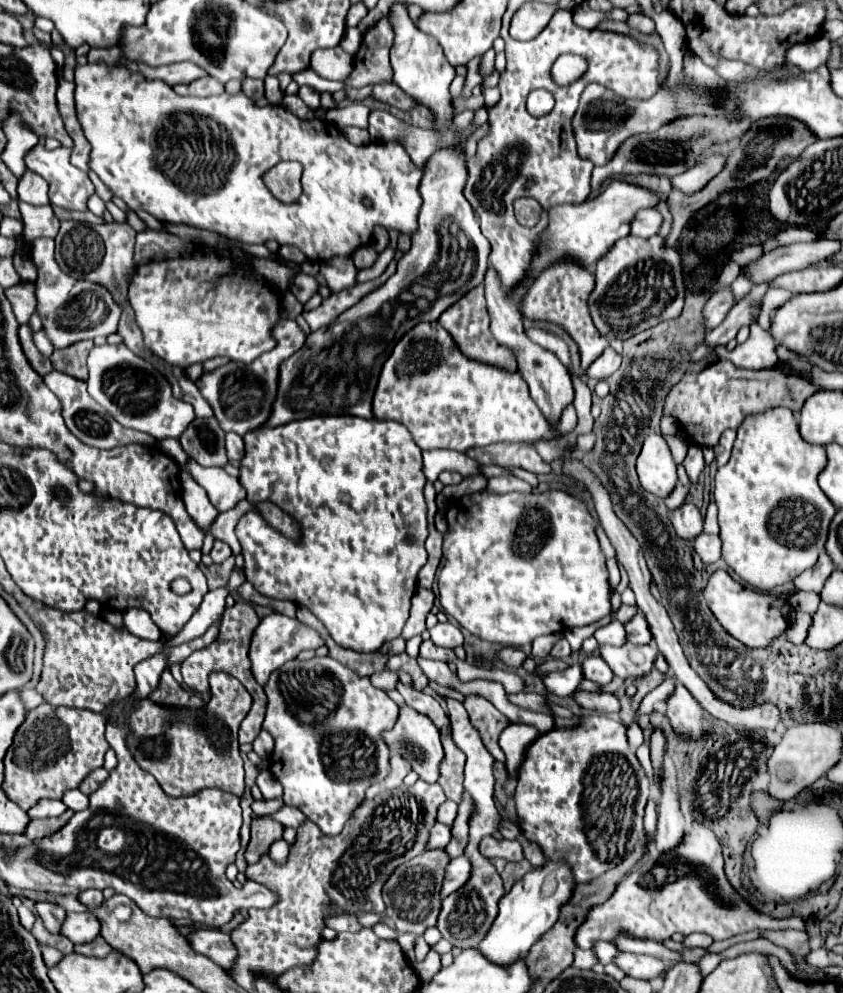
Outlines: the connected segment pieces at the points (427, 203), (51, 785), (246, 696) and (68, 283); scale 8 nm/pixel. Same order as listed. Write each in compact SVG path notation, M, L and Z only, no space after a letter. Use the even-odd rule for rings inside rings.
M460 145L442 149L430 157L424 165L424 177L418 189L424 203L418 213L418 229L412 233L410 251L400 257L396 273L382 287L344 311L330 327L310 333L304 347L282 363L278 399L266 421L268 427L304 417L330 415L342 409L344 415L374 419L374 389L394 343L398 343L414 323L436 321L446 307L480 285L488 269L490 243L482 235L470 203L462 195L466 179L466 159L460 155ZM336 361L344 361L344 385L342 369ZM336 393L340 393L344 401L332 407Z
M40 705L32 711L28 711L26 723L16 731L14 743L10 745L6 757L4 757L4 783L2 789L20 809L28 811L32 805L36 805L40 799L62 799L64 791L76 789L82 779L94 771L96 767L102 767L104 753L110 749L106 737L104 737L104 717L94 711L82 711L76 707L54 707L54 705Z
M212 673L210 675L210 701L202 709L186 709L186 707L166 707L154 703L150 699L130 699L124 697L114 703L108 711L104 711L106 721L116 719L118 725L126 725L130 731L126 735L126 747L136 759L136 763L152 773L166 795L170 797L184 797L194 795L206 787L218 787L222 791L230 791L238 797L244 793L244 767L238 749L238 727L242 719L248 715L252 705L252 695L246 687L228 673Z
M36 239L30 245L30 253L32 253L34 263L38 265L38 279L36 279L38 307L36 311L42 317L44 329L56 349L68 347L84 339L94 339L98 335L108 337L116 333L122 307L112 299L106 287L66 275L56 263L54 239Z

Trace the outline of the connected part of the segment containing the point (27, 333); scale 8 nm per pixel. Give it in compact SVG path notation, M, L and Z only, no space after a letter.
M20 325L20 339L22 339L22 349L24 349L26 357L30 359L30 365L34 367L34 371L38 371L42 377L44 377L46 373L50 373L54 367L52 367L50 359L44 357L44 355L36 349L36 345L34 345L34 341L32 341L32 329L30 329L28 325Z

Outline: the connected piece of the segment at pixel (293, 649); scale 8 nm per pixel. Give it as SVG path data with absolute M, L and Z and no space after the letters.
M270 613L270 615L266 615L262 619L262 623L258 625L258 629L254 631L254 637L252 637L252 645L250 645L252 675L254 675L254 679L260 685L264 685L268 681L268 675L272 671L276 671L280 665L284 665L286 661L294 659L300 651L304 651L304 649L318 649L320 645L324 645L324 639L312 627L302 625L298 619L286 617L282 613Z

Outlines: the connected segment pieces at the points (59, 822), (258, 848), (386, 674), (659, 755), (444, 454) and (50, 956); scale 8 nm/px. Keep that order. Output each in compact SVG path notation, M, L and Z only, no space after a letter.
M64 811L60 817L50 817L50 819L30 819L28 821L28 827L26 827L26 837L28 839L42 839L50 833L54 833L58 827L64 827L66 821L70 819L72 811Z
M254 815L252 817L252 837L244 851L246 863L256 863L260 859L260 855L268 851L270 843L282 837L282 831L284 831L284 827L278 821L274 821L272 817Z
M387 669L382 670L382 673L374 673L370 679L376 687L384 690L394 690L398 683L397 674Z
M654 731L654 735L652 735L650 753L652 753L652 765L654 765L654 769L662 767L662 759L664 759L664 737L662 737L660 731Z
M434 449L434 451L424 451L424 463L422 471L428 481L434 483L442 471L458 471L460 475L468 477L478 471L478 463L470 459L468 455L460 451L450 451L450 449Z
M46 945L42 948L42 956L48 968L56 965L64 957L63 953L58 951L58 949Z

